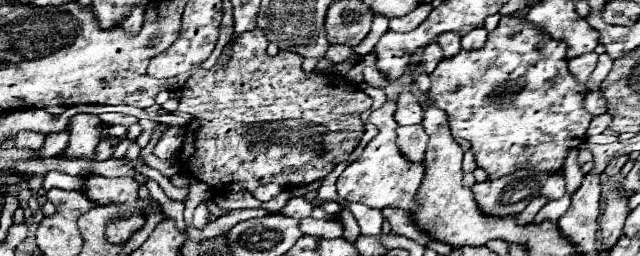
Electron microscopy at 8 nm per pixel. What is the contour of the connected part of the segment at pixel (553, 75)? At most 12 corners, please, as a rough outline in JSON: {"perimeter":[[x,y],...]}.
{"perimeter":[[501,17],[425,93],[489,179],[587,139],[563,41]]}

